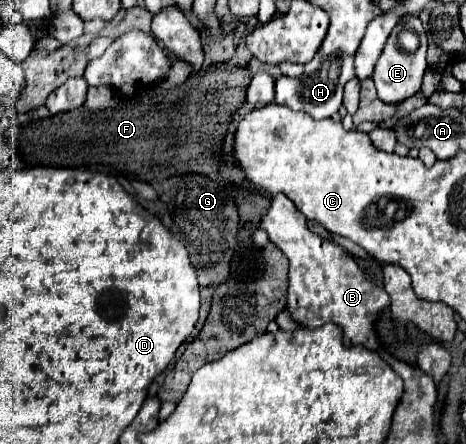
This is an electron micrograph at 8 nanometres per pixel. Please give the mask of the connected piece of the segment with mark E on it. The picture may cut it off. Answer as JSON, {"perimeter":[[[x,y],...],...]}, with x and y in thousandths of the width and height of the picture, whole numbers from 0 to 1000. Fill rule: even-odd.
{"perimeter":[[[878,41],[878,45],[861,50],[856,59],[848,59],[848,68],[839,72],[839,81],[826,95],[826,108],[822,108],[818,126],[813,126],[809,149],[805,149],[805,162],[800,162],[800,185],[805,185],[809,216],[813,216],[818,230],[826,230],[826,234],[856,234],[856,230],[891,216],[903,203],[908,167],[912,167],[912,153],[916,153],[912,117],[916,117],[916,81],[912,81],[912,68],[908,68],[899,41]],[[861,68],[886,68],[899,81],[899,108],[895,108],[895,117],[878,122],[878,117],[869,117],[869,113],[856,108],[852,77]]]}

